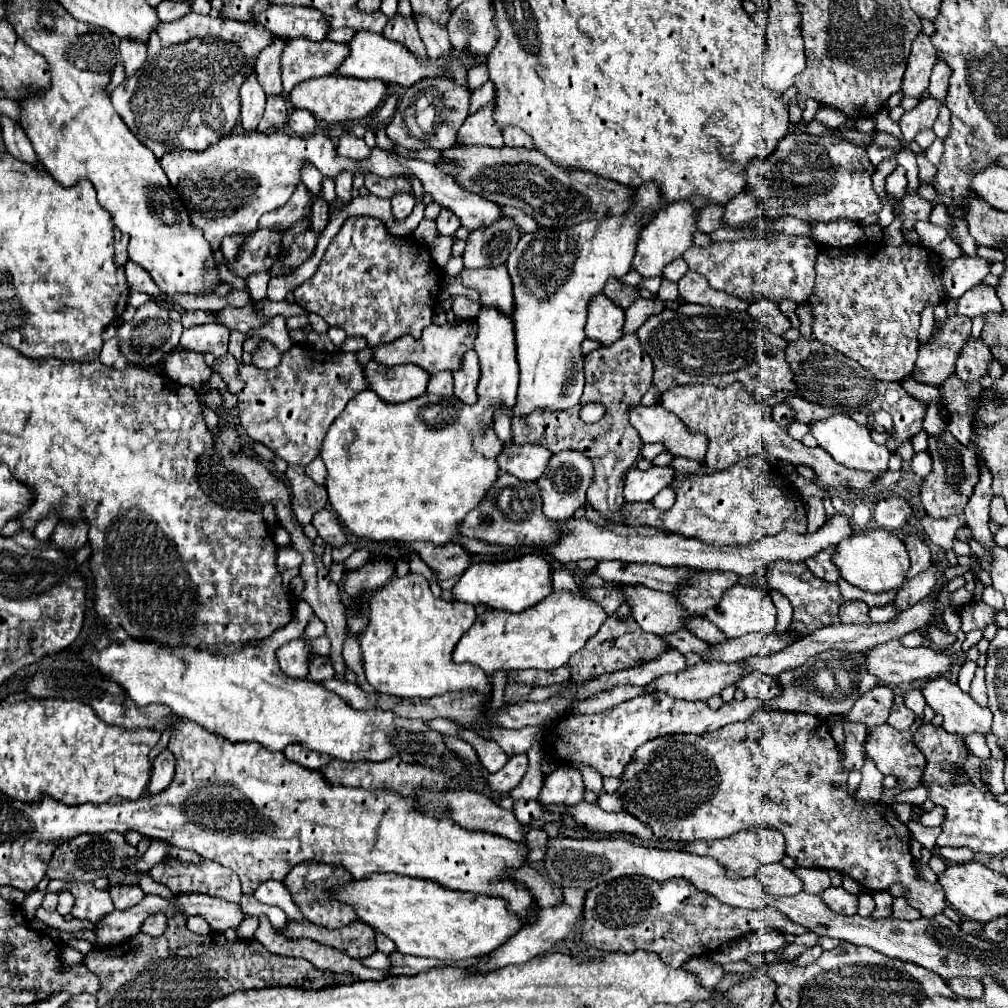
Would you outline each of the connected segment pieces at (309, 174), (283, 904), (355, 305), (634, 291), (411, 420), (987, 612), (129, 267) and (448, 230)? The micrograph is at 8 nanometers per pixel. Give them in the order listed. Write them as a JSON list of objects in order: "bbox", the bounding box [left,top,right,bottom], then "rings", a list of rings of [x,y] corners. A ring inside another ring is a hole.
[{"bbox":[300,162,322,196],"rings":[[[304,162],[300,168],[300,176],[302,182],[308,186],[310,192],[314,192],[316,196],[320,196],[320,188],[322,188],[322,174],[316,166],[312,166],[310,162]]]},{"bbox":[254,880,304,922],"rings":[[[266,880],[266,882],[262,882],[262,884],[256,888],[254,896],[256,896],[256,900],[262,902],[262,904],[282,908],[282,910],[286,912],[286,918],[288,918],[288,920],[294,920],[294,922],[304,920],[304,914],[302,914],[300,908],[294,904],[290,892],[288,892],[288,890],[284,888],[284,884],[278,882],[278,880]]]},{"bbox":[294,216,444,346],"rings":[[[350,216],[350,218],[344,220],[340,232],[332,238],[332,242],[330,242],[330,246],[328,246],[328,250],[326,250],[326,254],[324,254],[320,266],[318,266],[318,272],[314,274],[314,282],[312,282],[312,280],[302,282],[302,284],[294,290],[294,296],[296,296],[296,304],[300,304],[306,312],[314,312],[314,314],[322,316],[330,326],[338,326],[338,328],[346,330],[348,336],[364,336],[364,338],[368,340],[368,346],[374,346],[374,344],[392,342],[392,340],[396,340],[396,338],[400,338],[400,336],[406,336],[406,334],[410,334],[410,336],[414,336],[414,338],[420,338],[422,330],[424,330],[428,324],[432,324],[434,306],[438,304],[438,294],[440,294],[440,290],[442,290],[442,282],[444,282],[444,272],[434,264],[428,246],[420,244],[420,242],[414,240],[414,238],[408,240],[408,236],[406,236],[406,238],[396,238],[394,234],[390,234],[390,230],[386,228],[386,224],[384,224],[382,220],[378,220],[378,218]]]},{"bbox":[604,280,640,310],"rings":[[[608,280],[606,288],[604,288],[604,294],[606,294],[614,304],[618,304],[622,310],[626,310],[634,300],[640,298],[638,286],[628,286],[628,284],[622,284],[620,280]]]},{"bbox":[320,310,518,546],"rings":[[[482,310],[476,316],[478,338],[474,350],[482,364],[482,376],[478,382],[478,400],[464,404],[456,396],[424,394],[402,404],[388,404],[372,390],[356,394],[344,408],[344,412],[332,422],[320,458],[328,468],[328,500],[346,528],[362,538],[408,542],[424,540],[436,546],[446,546],[460,536],[460,524],[466,514],[476,508],[484,494],[498,480],[496,456],[502,452],[504,442],[494,432],[496,410],[510,412],[516,404],[518,390],[518,362],[516,344],[512,332],[512,320],[496,310]]]},{"bbox":[960,602,994,630],"rings":[[[970,602],[960,610],[960,620],[962,620],[962,630],[974,630],[974,628],[986,628],[986,624],[994,622],[994,612],[990,606],[984,602]]]},{"bbox":[124,260,160,296],"rings":[[[128,260],[124,268],[126,268],[130,290],[144,292],[144,294],[150,294],[150,296],[160,294],[160,290],[156,288],[156,284],[152,284],[152,278],[148,276],[148,272],[144,272],[144,268],[140,268],[138,264],[132,264],[132,260]]]},{"bbox":[436,208,460,236],"rings":[[[442,208],[438,218],[436,218],[436,224],[438,224],[438,232],[448,236],[448,234],[454,234],[458,228],[460,228],[460,220],[454,212],[450,212],[448,208]]]}]

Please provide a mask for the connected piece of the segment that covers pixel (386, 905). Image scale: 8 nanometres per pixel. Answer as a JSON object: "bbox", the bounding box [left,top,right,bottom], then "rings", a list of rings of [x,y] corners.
{"bbox":[336,874,524,960],"rings":[[[372,874],[366,880],[356,880],[350,886],[336,888],[338,900],[348,902],[356,908],[358,918],[372,928],[384,932],[390,940],[396,942],[396,948],[400,954],[412,954],[412,956],[424,956],[424,958],[438,958],[438,960],[466,960],[472,956],[486,956],[492,954],[496,948],[500,948],[504,942],[508,942],[522,926],[524,920],[508,910],[508,902],[500,896],[484,896],[484,894],[472,894],[472,892],[458,892],[450,888],[442,888],[436,882],[422,880],[422,878],[410,878],[400,874]]]}

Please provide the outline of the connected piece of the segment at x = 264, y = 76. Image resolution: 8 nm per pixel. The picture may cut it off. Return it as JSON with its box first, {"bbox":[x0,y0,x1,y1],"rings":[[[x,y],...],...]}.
{"bbox":[256,38,282,96],"rings":[[[278,38],[274,44],[270,44],[266,50],[260,52],[256,62],[256,76],[260,86],[264,88],[266,96],[282,96],[282,80],[280,80],[280,52],[282,52],[282,40]]]}

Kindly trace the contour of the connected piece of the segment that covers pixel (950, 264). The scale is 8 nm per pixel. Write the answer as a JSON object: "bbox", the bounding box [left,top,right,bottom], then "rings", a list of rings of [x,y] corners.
{"bbox":[942,254,988,300],"rings":[[[962,254],[956,260],[942,260],[942,284],[948,300],[960,298],[968,288],[982,282],[988,274],[988,260]]]}

